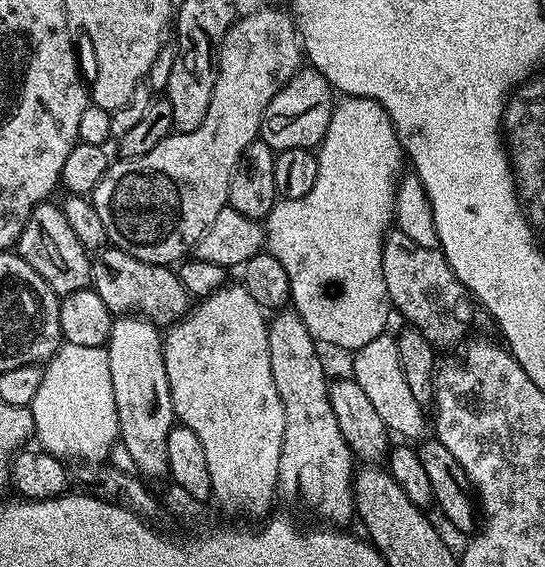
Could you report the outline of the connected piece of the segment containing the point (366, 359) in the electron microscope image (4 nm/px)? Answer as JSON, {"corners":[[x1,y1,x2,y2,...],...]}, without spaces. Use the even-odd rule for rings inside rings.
{"corners":[[389,332,380,334,353,355,353,370,351,376,356,380,367,395,367,400,379,413,386,429,394,435,401,435,409,442,424,441,429,433,429,422,425,408,419,404,411,388,408,387,406,377,403,376,402,366,399,364,398,346,396,337]]}

